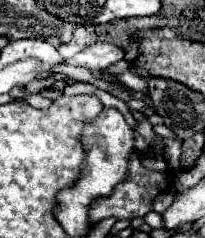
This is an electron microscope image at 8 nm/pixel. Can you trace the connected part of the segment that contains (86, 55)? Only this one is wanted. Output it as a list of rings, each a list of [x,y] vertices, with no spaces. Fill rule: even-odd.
[[[95,41],[91,45],[87,45],[81,53],[77,53],[75,57],[63,61],[67,65],[79,65],[85,69],[107,69],[111,65],[115,65],[117,61],[121,61],[125,57],[123,49],[113,45],[113,43],[101,43]]]

